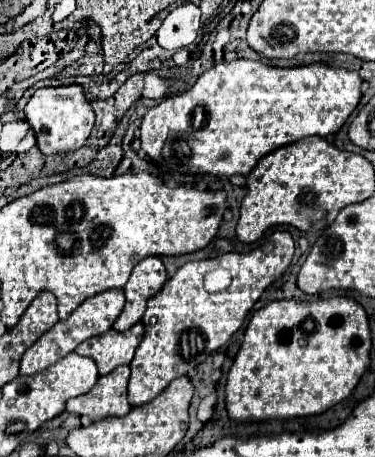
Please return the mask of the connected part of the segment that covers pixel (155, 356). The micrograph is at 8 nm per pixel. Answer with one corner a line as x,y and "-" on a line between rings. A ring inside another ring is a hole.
274,231
262,249
258,247
250,253
224,253
218,259
188,261
172,279
168,279
160,293
150,297
142,317
146,331
130,363
132,375
128,383
128,401
132,407
148,403
162,393
172,379
182,377
190,369
198,367
242,327
248,311
260,299
264,289
290,265
294,257
292,235
288,231
-
222,263
226,269
230,269
232,283
226,291
208,293
204,289
204,275

